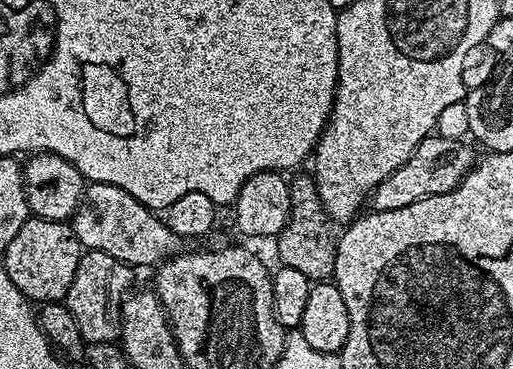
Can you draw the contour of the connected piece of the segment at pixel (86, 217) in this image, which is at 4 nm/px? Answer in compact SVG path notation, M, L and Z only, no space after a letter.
M87 183L73 214L72 227L83 249L112 254L112 258L131 266L157 265L180 248L178 236L168 230L165 219L136 202L136 198L132 198L128 190L120 190L120 186Z

